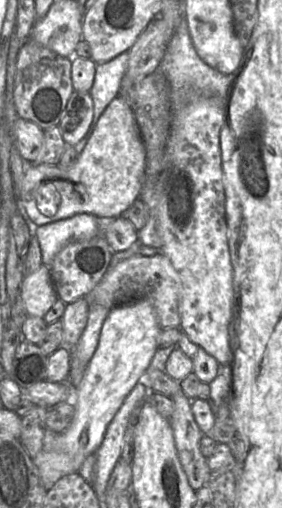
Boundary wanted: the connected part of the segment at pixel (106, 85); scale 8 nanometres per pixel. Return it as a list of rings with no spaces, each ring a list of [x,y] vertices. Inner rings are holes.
[[[127,51],[110,61],[97,63],[94,83],[90,90],[94,116],[89,128],[95,128],[106,107],[119,96],[121,81],[125,75],[128,61],[129,53]]]

